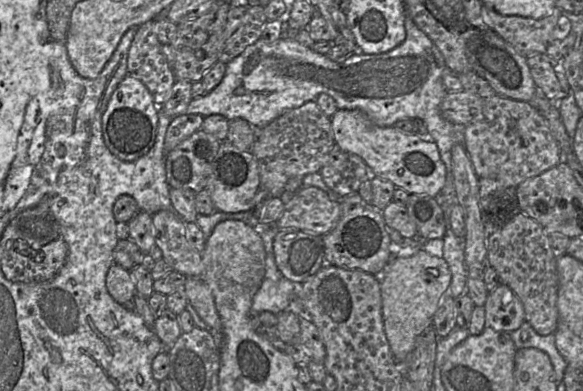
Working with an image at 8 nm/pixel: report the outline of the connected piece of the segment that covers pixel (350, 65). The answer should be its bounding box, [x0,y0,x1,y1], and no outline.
[185,16,467,298]

